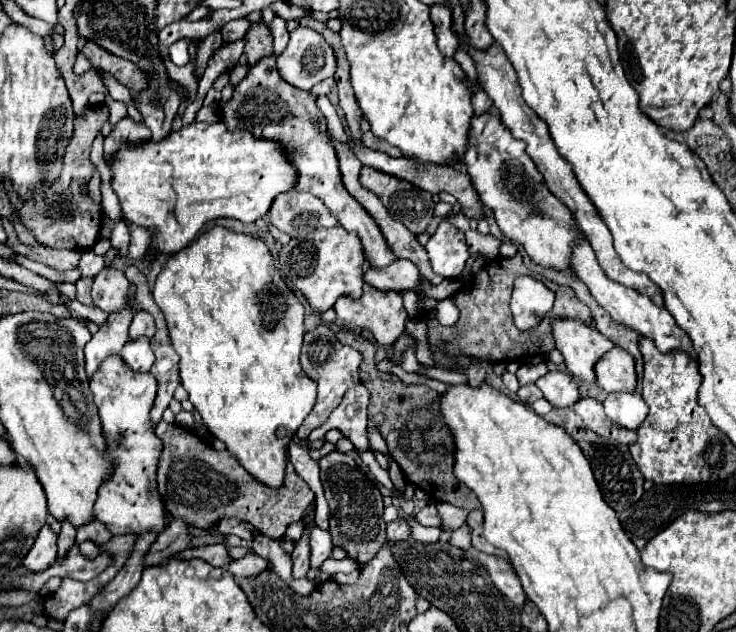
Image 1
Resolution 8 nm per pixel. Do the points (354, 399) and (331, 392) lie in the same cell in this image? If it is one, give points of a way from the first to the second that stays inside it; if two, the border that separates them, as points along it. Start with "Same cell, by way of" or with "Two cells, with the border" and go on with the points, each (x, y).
Two cells, with the border (329, 419), (331, 412), (344, 399), (345, 392), (362, 383)

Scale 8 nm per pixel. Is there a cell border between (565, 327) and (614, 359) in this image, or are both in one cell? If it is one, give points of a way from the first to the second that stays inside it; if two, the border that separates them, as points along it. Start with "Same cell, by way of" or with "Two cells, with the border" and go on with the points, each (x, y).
Two cells, with the border (595, 386), (595, 364), (614, 345)

